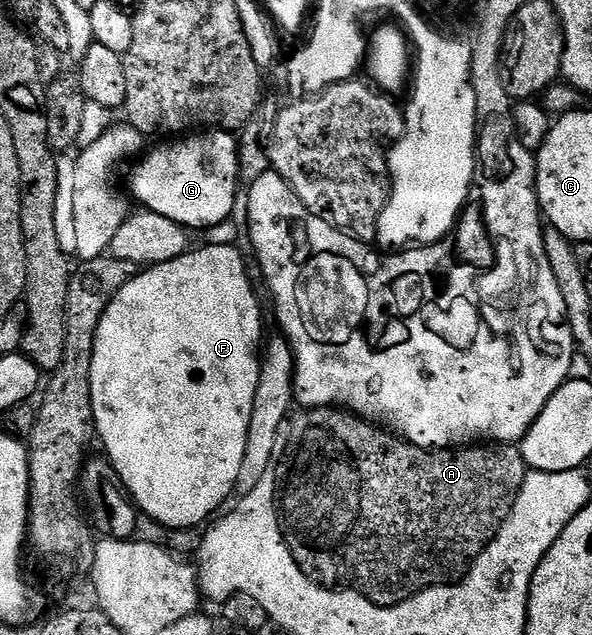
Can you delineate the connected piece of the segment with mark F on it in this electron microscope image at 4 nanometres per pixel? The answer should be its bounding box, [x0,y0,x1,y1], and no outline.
[91,245,262,529]

